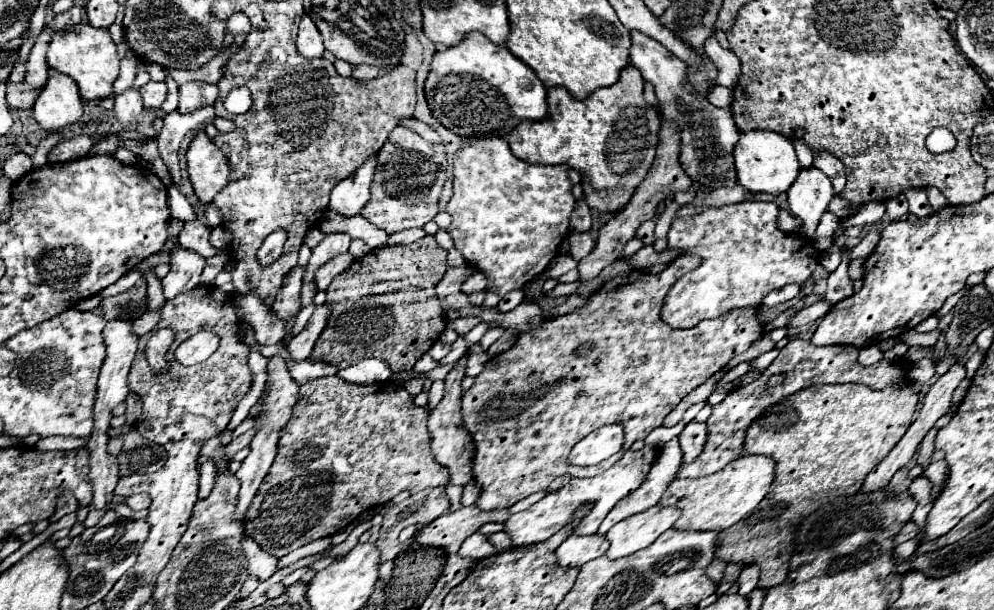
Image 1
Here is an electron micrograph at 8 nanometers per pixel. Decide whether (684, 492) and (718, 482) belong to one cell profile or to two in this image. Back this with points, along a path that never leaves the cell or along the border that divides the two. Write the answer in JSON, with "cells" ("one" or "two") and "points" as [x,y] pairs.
{"cells":"one","points":[[690,490]]}

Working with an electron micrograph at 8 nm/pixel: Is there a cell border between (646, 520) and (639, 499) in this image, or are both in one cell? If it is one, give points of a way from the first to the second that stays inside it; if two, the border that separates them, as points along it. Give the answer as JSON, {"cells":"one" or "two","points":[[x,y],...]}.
{"cells":"two","points":[[605,536],[613,525],[620,523],[623,519],[627,519],[631,515],[636,515],[641,513],[641,511],[650,509],[653,505],[659,504]]}

